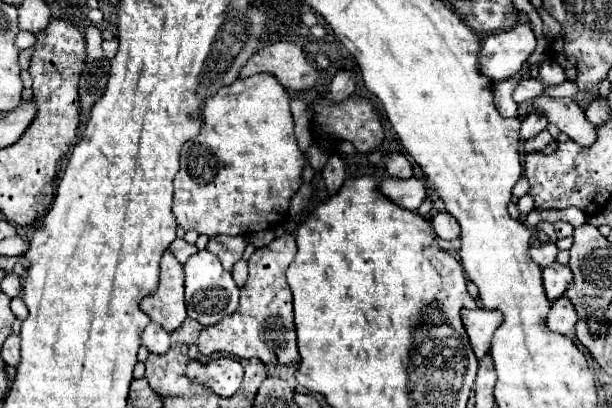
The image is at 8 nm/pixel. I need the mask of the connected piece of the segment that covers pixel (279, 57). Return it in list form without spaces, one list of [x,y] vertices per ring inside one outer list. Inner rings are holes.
[[[272,43],[260,49],[240,71],[240,77],[250,77],[256,73],[274,75],[286,89],[302,91],[318,83],[320,71],[304,51],[294,43]]]

